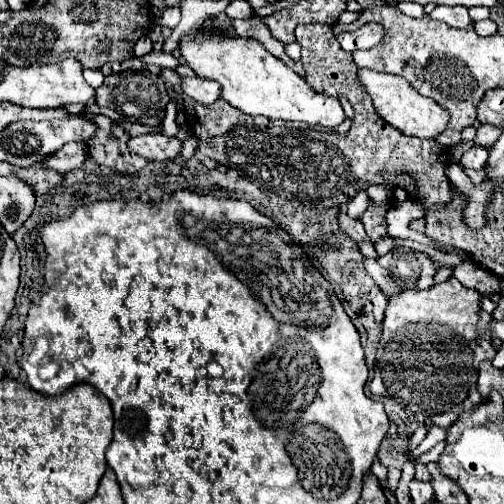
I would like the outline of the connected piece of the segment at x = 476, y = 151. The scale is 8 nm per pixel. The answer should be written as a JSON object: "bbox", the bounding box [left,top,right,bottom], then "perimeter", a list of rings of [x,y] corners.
{"bbox":[461,147,487,169],"perimeter":[[[473,147],[473,149],[465,151],[461,157],[461,165],[469,167],[469,169],[483,169],[485,161],[487,161],[487,149],[485,147]]]}

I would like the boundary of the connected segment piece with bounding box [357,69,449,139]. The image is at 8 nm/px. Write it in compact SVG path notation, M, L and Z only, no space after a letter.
M359 69L357 77L359 77L363 89L373 99L373 107L375 107L377 115L381 119L385 119L389 125L393 125L395 129L399 129L401 133L421 137L421 139L435 139L447 127L449 113L445 109L441 109L433 99L419 95L409 85L409 81L405 81L403 77L387 75L387 73L379 73L379 71L371 71L371 69Z

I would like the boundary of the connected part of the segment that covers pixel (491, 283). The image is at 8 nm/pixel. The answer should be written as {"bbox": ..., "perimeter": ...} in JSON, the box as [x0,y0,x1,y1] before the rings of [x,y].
{"bbox":[451,259,499,293],"perimeter":[[[471,259],[451,267],[453,275],[467,287],[473,287],[473,289],[479,289],[481,293],[491,293],[491,291],[499,291],[499,281],[497,277],[487,271],[485,267],[481,267],[479,263],[473,263]]]}

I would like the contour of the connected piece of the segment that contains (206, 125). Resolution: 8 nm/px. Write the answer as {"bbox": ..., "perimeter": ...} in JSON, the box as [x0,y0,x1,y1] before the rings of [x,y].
{"bbox":[187,101,271,141],"perimeter":[[[215,101],[211,107],[195,103],[191,109],[191,115],[193,117],[189,117],[187,123],[191,127],[191,133],[201,141],[219,137],[219,135],[227,133],[233,125],[269,127],[269,123],[271,123],[267,117],[245,115],[239,109],[231,107],[227,101]]]}

